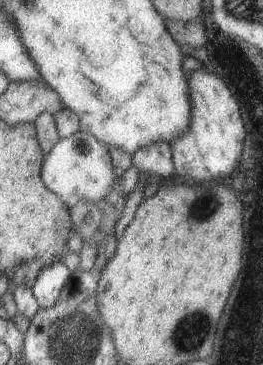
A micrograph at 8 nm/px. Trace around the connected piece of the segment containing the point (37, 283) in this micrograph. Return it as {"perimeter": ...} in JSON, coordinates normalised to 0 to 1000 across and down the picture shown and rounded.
{"perimeter":[[[236,710],[160,732],[118,781],[122,803],[152,844],[190,841],[217,816],[266,740],[243,729]]]}

